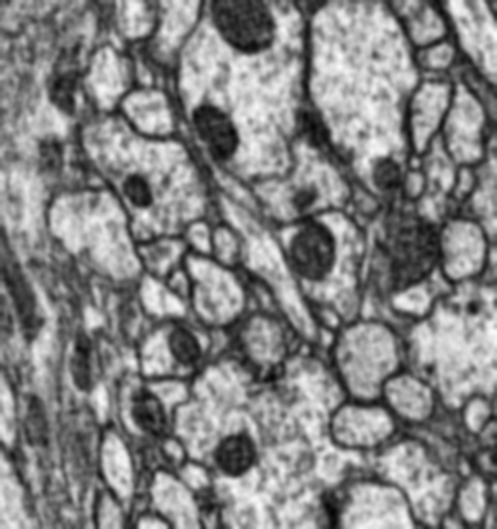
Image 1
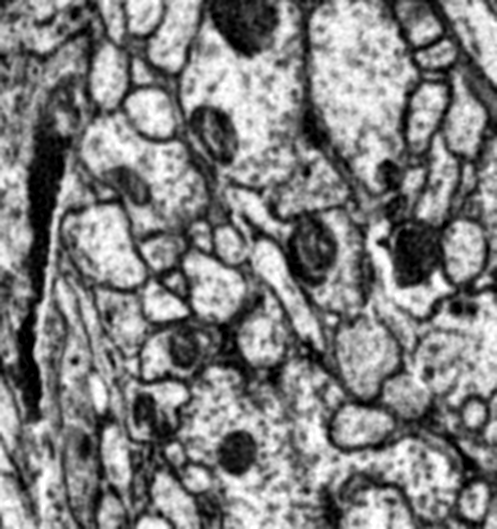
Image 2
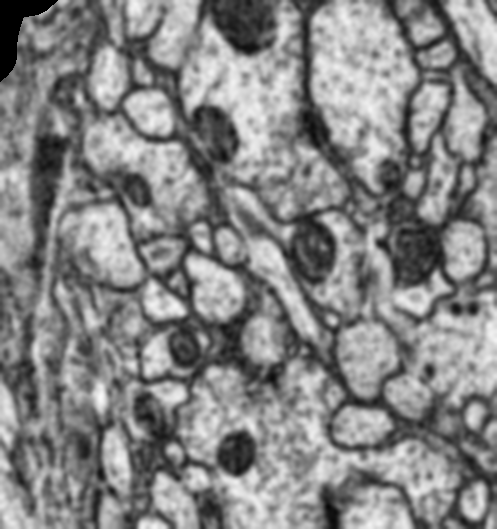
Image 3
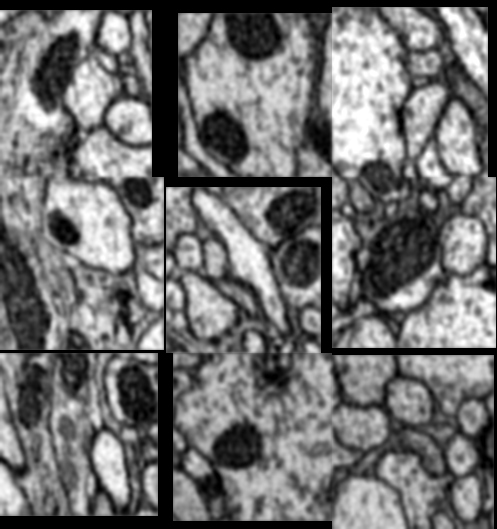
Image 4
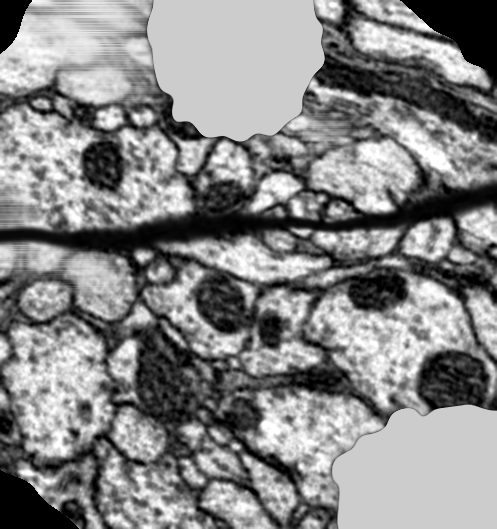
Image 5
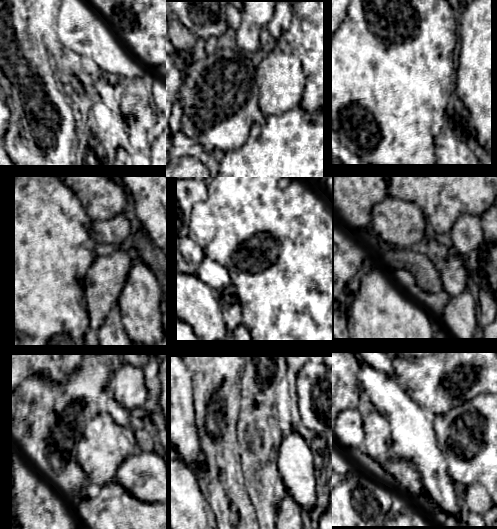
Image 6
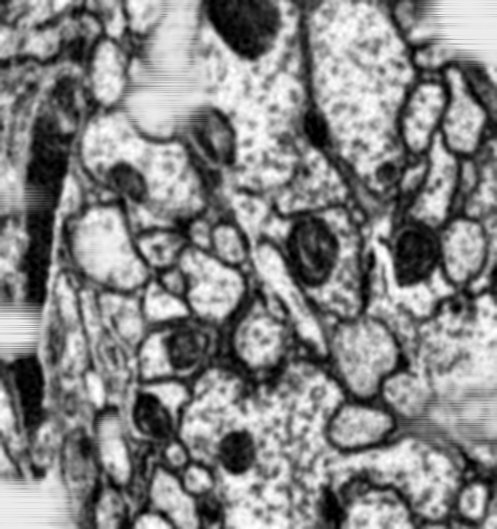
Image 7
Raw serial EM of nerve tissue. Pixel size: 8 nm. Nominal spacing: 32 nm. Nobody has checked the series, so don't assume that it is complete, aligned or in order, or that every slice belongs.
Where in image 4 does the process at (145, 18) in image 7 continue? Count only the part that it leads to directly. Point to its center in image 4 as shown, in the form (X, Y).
(115, 34)

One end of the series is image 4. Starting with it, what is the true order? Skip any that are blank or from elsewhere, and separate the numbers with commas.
4, 6, 5, 1, 3, 2, 7

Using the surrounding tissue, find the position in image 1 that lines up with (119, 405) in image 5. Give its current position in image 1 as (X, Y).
(450, 281)

